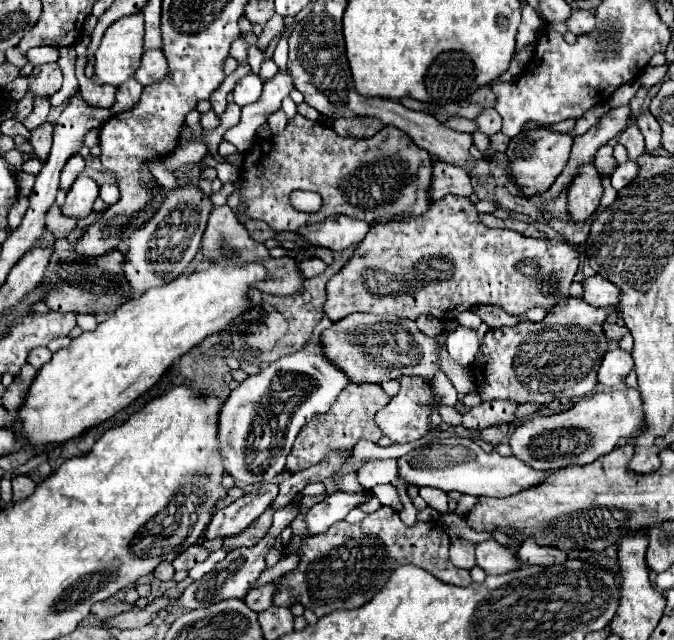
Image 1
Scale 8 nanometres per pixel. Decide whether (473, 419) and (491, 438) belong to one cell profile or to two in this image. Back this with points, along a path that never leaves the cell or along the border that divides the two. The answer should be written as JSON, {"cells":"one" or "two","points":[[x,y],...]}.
{"cells":"two","points":[[480,431],[482,431],[484,428],[490,428],[490,426],[495,426],[501,423],[506,423],[509,425]]}

